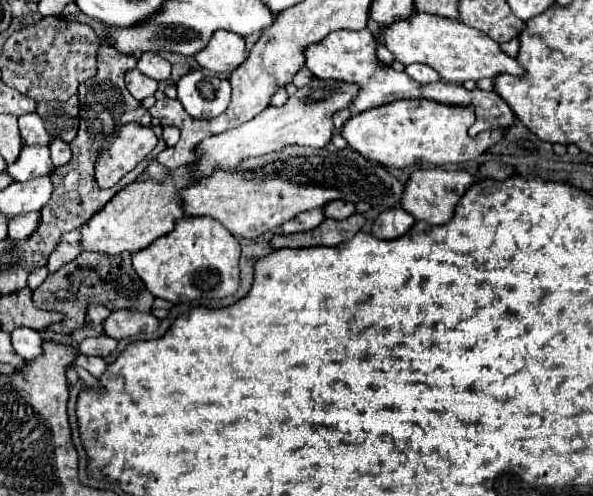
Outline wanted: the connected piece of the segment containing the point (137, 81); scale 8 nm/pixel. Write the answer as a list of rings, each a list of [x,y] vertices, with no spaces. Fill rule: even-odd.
[[[139,69],[129,71],[125,75],[125,83],[127,83],[129,93],[137,101],[141,101],[141,99],[145,99],[145,97],[149,97],[149,95],[153,95],[157,91],[157,81],[151,79],[151,77],[147,77],[147,75],[143,75]]]

